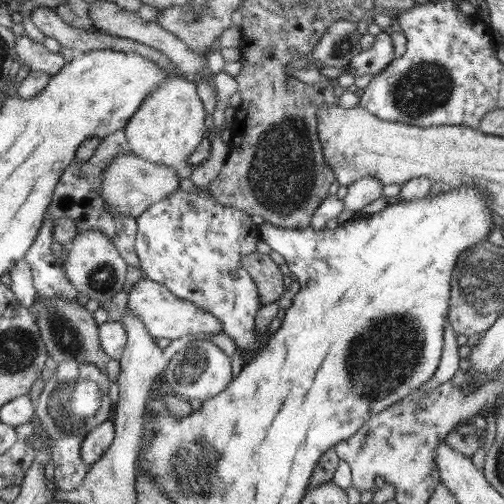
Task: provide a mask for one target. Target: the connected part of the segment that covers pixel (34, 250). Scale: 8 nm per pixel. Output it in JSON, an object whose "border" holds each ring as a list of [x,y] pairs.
{"border":[[[45,217],[24,259],[31,268],[38,295],[49,301],[64,297],[66,300],[77,302],[77,288],[67,279],[61,261],[51,251],[51,244],[55,241],[53,223],[50,217]]]}

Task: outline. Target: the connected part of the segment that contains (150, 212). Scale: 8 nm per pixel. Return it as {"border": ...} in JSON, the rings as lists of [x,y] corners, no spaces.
{"border":[[[179,189],[165,199],[151,204],[136,219],[137,235],[135,251],[146,279],[165,285],[168,290],[182,300],[189,300],[198,307],[211,312],[222,323],[222,332],[235,340],[235,345],[249,357],[262,348],[271,331],[255,333],[255,316],[261,307],[261,300],[254,280],[241,264],[241,257],[258,250],[259,226],[252,222],[251,215],[220,204],[207,189],[196,193]]]}

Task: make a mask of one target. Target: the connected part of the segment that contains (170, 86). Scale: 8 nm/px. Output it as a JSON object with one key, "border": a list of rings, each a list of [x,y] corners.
{"border":[[[172,74],[150,92],[123,128],[131,153],[153,163],[168,165],[179,178],[190,178],[194,166],[186,160],[199,146],[204,134],[210,132],[204,125],[206,114],[195,83]]]}

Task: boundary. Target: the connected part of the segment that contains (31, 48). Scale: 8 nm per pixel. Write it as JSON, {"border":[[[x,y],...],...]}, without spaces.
{"border":[[[27,34],[16,36],[15,51],[21,66],[26,65],[30,71],[45,72],[50,76],[58,74],[67,63],[61,53],[48,51],[42,42],[32,41]]]}

